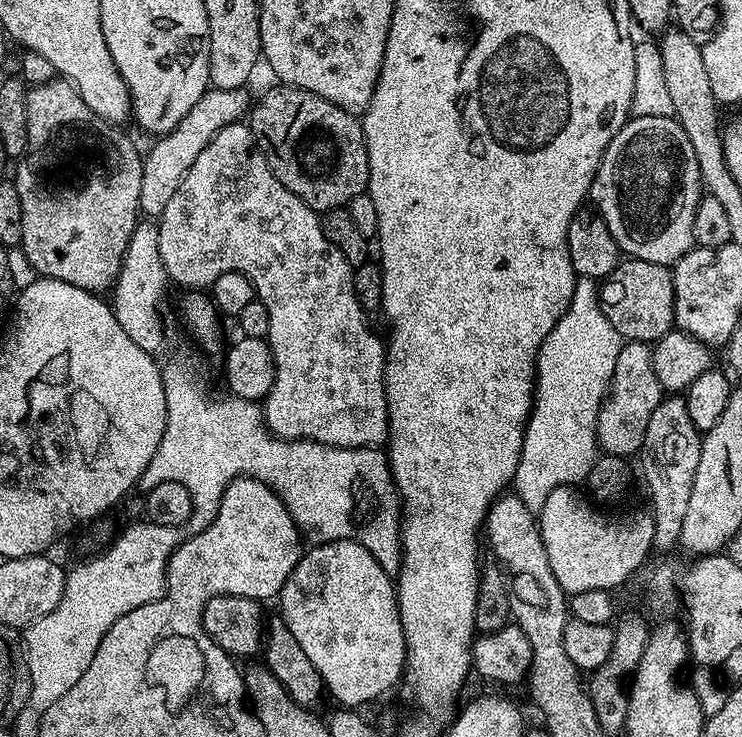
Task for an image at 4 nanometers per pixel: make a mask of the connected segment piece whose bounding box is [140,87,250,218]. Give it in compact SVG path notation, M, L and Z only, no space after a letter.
M209 87L208 91L202 94L202 98L198 98L198 102L194 102L194 106L190 106L190 114L186 114L186 118L182 118L182 122L178 122L178 126L174 130L170 130L159 137L155 141L156 145L149 152L146 152L143 157L142 194L140 195L140 212L145 217L158 218L161 216L166 210L170 198L174 198L174 190L178 190L182 178L188 173L190 166L194 166L194 161L198 158L198 154L202 154L202 150L206 150L210 138L214 138L214 134L218 134L218 130L222 130L231 124L241 123L245 119L246 113L250 108L250 100L248 104L246 93L247 91L244 88L218 90L217 88Z

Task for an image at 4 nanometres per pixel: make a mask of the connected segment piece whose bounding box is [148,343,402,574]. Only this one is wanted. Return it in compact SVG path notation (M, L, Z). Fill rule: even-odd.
M191 343L188 344L172 344L164 352L164 360L162 359L162 367L160 369L160 377L164 383L164 393L166 394L166 410L168 417L166 418L166 430L162 434L162 442L158 442L158 450L154 450L154 458L150 458L150 466L148 472L154 474L162 474L163 479L173 480L174 482L182 482L182 486L186 486L190 490L190 498L192 499L192 517L188 519L186 528L189 533L201 532L206 526L210 526L210 522L216 517L218 506L222 502L222 494L226 490L226 486L230 481L237 480L239 476L252 476L258 482L262 482L280 495L282 502L286 506L286 510L290 510L290 518L294 518L294 522L299 526L301 533L317 536L317 541L325 540L353 540L362 546L366 546L366 550L370 550L370 554L374 554L374 558L382 566L382 570L386 570L390 574L395 574L400 570L400 522L402 519L402 505L400 496L396 493L396 483L392 477L392 471L388 465L387 455L379 447L374 448L335 448L334 446L326 446L322 442L314 442L313 440L283 440L272 435L268 431L268 425L264 423L264 409L257 401L254 400L238 400L235 398L227 398L223 400L220 396L215 396L208 389L206 381L200 377L200 372L196 367L202 359L201 353L197 351Z

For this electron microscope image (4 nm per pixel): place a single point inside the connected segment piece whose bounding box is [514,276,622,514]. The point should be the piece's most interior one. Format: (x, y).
(575, 363)

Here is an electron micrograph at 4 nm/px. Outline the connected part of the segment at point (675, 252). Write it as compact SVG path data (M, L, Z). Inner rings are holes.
M632 116L614 134L594 174L590 204L606 222L625 257L675 265L694 247L694 214L702 199L698 158L673 117Z

